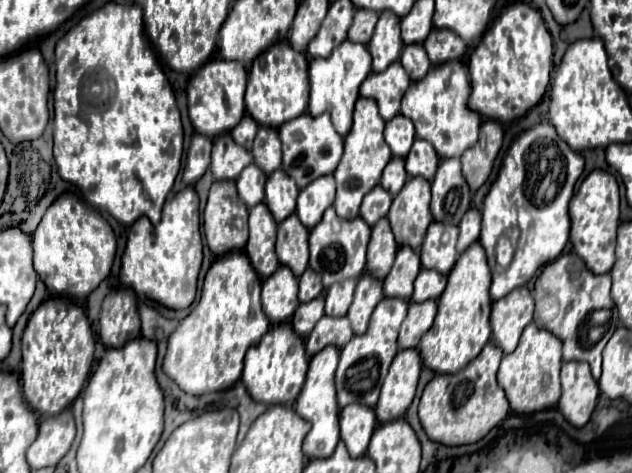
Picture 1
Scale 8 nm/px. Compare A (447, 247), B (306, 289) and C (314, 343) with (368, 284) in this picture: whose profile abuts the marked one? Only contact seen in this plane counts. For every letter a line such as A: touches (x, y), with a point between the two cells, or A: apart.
A: apart
B: apart
C: touches (350, 324)

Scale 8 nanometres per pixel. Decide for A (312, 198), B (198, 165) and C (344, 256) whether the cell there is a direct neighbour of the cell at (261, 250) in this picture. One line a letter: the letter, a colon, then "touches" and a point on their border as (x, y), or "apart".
A: apart
B: apart
C: apart

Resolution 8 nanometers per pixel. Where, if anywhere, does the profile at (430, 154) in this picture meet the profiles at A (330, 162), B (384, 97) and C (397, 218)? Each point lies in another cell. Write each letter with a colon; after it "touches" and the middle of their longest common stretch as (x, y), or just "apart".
A: apart
B: apart
C: touches (421, 177)

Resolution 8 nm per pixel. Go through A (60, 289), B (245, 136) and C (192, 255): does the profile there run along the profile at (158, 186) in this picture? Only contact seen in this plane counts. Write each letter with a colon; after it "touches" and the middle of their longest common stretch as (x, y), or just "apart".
A: touches (88, 203)
B: apart
C: touches (149, 218)

